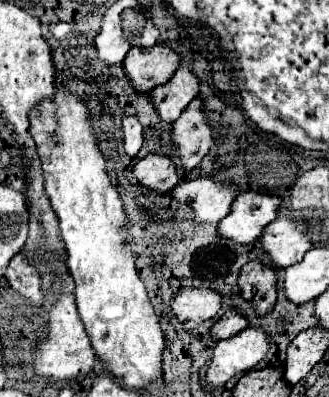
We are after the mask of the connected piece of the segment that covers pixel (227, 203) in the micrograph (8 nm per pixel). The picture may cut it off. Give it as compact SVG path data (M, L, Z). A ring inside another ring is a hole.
M197 178L177 184L167 196L177 202L193 202L193 224L217 224L231 210L231 202L239 194L237 186L219 184L211 178Z

